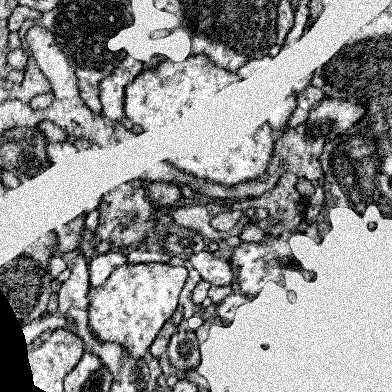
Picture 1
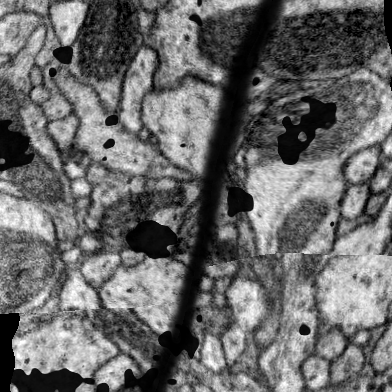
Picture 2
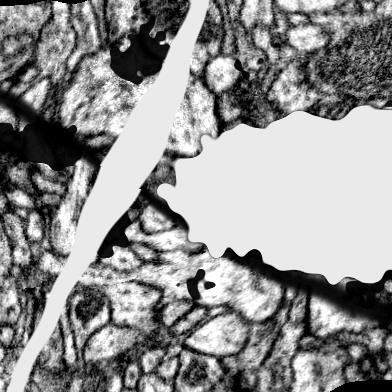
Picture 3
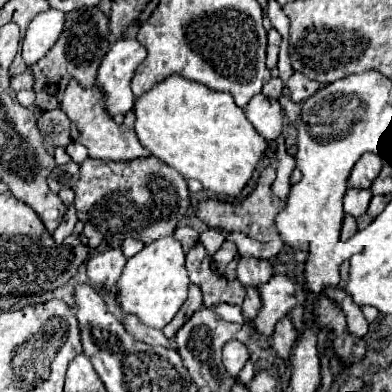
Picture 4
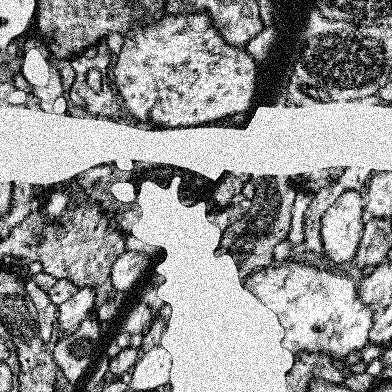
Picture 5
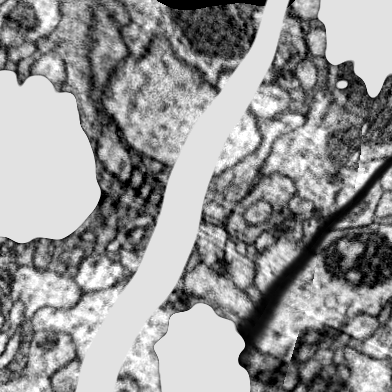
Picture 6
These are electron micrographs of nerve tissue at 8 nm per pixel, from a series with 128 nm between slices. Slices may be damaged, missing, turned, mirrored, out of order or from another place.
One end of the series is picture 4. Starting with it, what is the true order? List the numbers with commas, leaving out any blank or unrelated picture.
4, 2, 1, 6, 3, 5

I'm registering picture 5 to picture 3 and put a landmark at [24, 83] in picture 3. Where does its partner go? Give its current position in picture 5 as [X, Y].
[77, 57]

